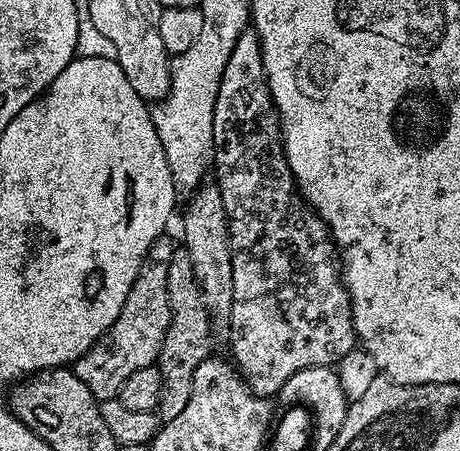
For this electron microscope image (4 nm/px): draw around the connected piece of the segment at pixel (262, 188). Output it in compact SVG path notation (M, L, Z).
M244 30L237 38L237 46L233 46L233 54L225 66L225 74L221 81L221 90L217 94L217 106L213 114L213 132L215 134L215 163L214 175L217 177L221 202L227 211L227 232L231 236L231 257L233 258L233 310L231 311L231 343L230 359L237 365L237 371L244 382L253 390L253 394L264 398L278 397L281 386L297 374L297 370L305 370L309 366L335 366L344 360L357 347L357 337L353 318L351 317L351 299L347 288L343 284L340 265L337 263L337 245L327 231L327 223L314 212L299 195L299 188L295 185L293 174L289 170L287 160L281 151L281 129L279 113L271 100L271 91L267 88L267 79L261 58L259 36L253 30Z

